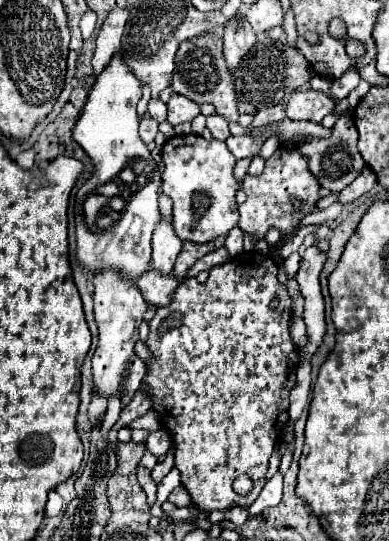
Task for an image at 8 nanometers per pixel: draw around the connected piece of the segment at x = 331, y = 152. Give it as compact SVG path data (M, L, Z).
M340 114L336 124L332 126L332 134L328 138L316 138L316 136L298 136L286 140L286 146L296 148L300 154L304 154L310 162L310 170L314 178L320 182L322 188L328 188L330 192L342 192L352 180L358 178L358 170L366 166L364 158L358 150L358 130L354 126L354 120L350 114Z

